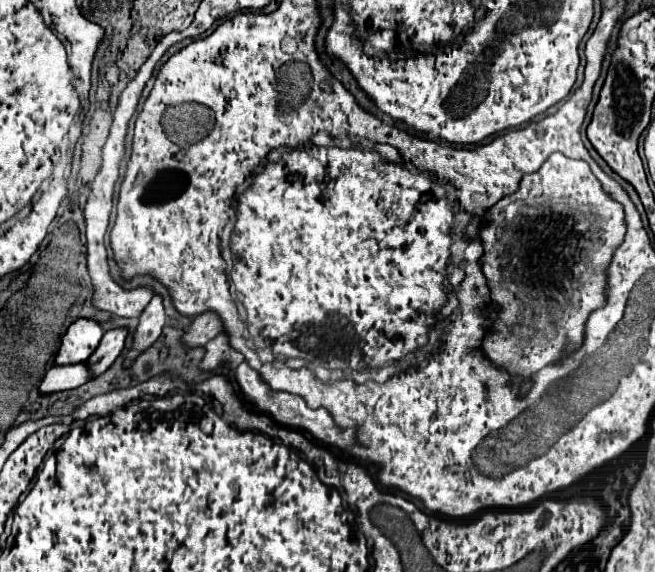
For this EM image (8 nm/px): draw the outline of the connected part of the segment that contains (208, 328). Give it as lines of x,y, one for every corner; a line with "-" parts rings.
205,312
201,316
197,316
185,330
185,334
181,336
181,342
185,348
197,348
197,346
205,346
209,340
213,340
219,332
223,330
221,320
213,314
213,312

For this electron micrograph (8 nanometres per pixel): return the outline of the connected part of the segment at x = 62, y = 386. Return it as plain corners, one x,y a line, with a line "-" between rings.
85,362
71,364
71,366
51,366
39,384
39,394
55,394
55,392
73,390
83,386
87,380
89,380
89,372

